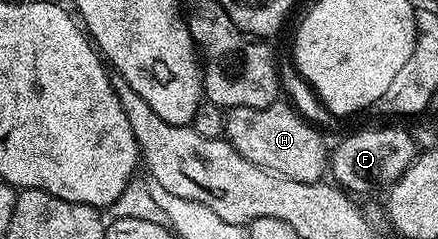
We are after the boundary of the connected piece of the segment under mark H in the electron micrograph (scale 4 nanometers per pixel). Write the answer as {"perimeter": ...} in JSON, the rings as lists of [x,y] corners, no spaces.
{"perimeter":[[[274,102],[266,108],[239,106],[225,112],[224,139],[229,145],[239,150],[247,162],[295,182],[315,184],[326,179],[327,148],[325,152],[325,140],[316,131],[320,132],[296,108],[285,102]]]}

